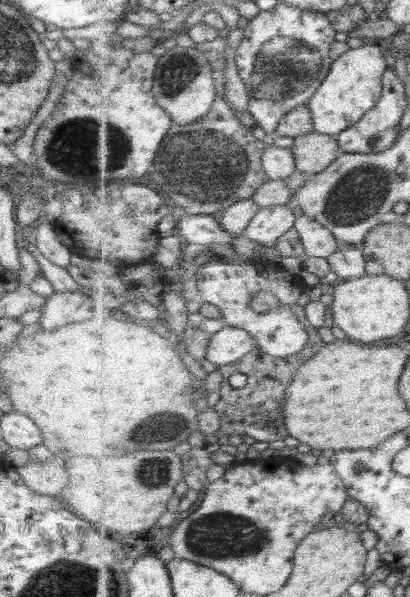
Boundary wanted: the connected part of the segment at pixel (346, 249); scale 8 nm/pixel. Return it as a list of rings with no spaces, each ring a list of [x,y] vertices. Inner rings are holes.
[[[342,242],[339,250],[331,257],[327,257],[327,260],[331,262],[332,271],[344,281],[367,274],[367,261],[361,246]]]

